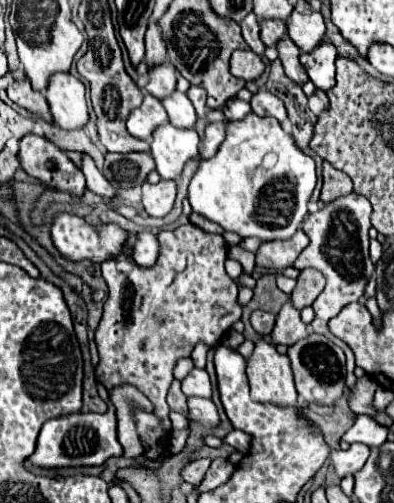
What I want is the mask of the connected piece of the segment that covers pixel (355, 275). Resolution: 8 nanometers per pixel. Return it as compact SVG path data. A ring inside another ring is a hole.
M356 193L344 195L340 199L334 199L330 203L326 203L320 211L310 213L304 219L302 231L308 235L310 243L308 247L296 257L296 261L292 263L294 269L302 270L306 267L314 267L320 269L326 275L326 289L318 295L318 299L314 301L314 311L316 311L316 319L310 323L314 333L322 333L328 335L344 353L346 353L346 385L352 387L356 383L354 377L354 353L352 349L340 341L338 337L334 337L328 329L328 321L338 315L342 311L342 307L346 307L352 301L358 301L364 295L364 287L368 283L368 277L372 277L374 273L374 265L368 257L368 229L370 225L370 201L366 197L360 197Z

